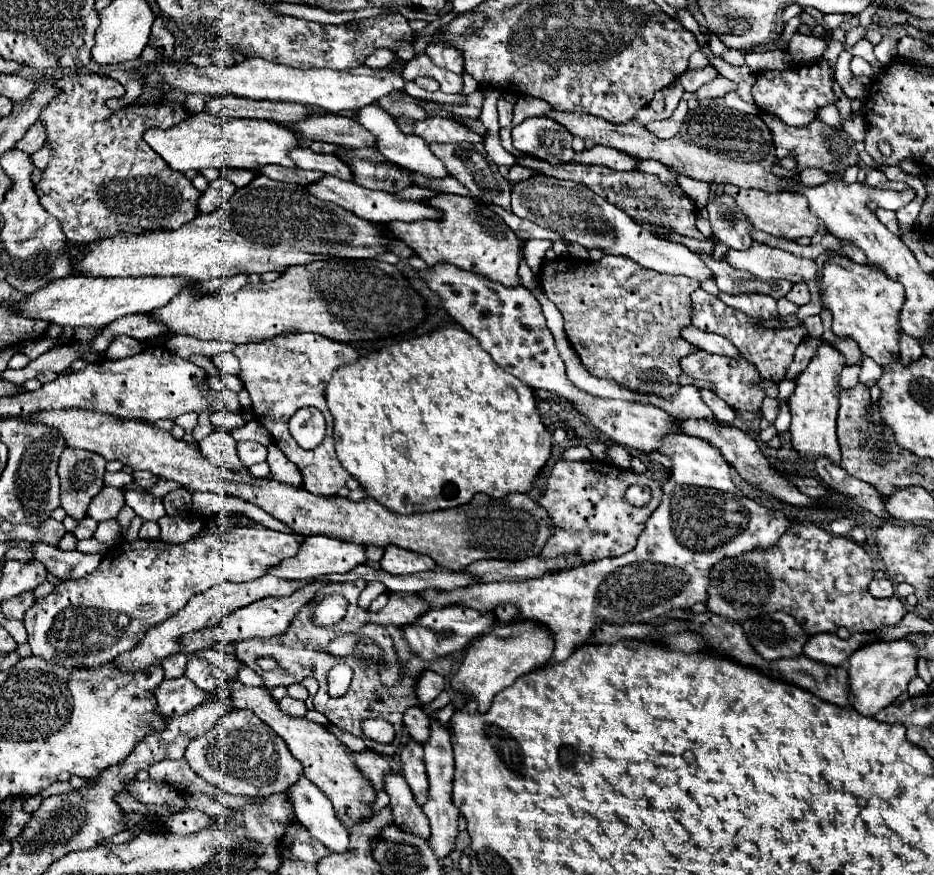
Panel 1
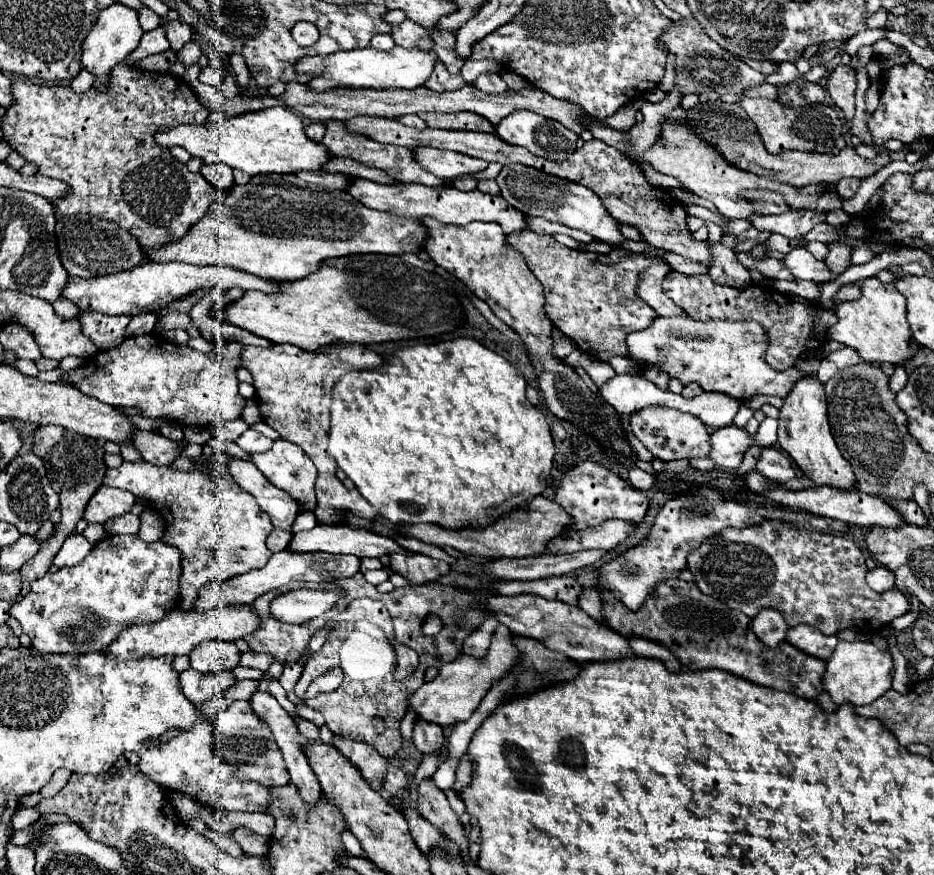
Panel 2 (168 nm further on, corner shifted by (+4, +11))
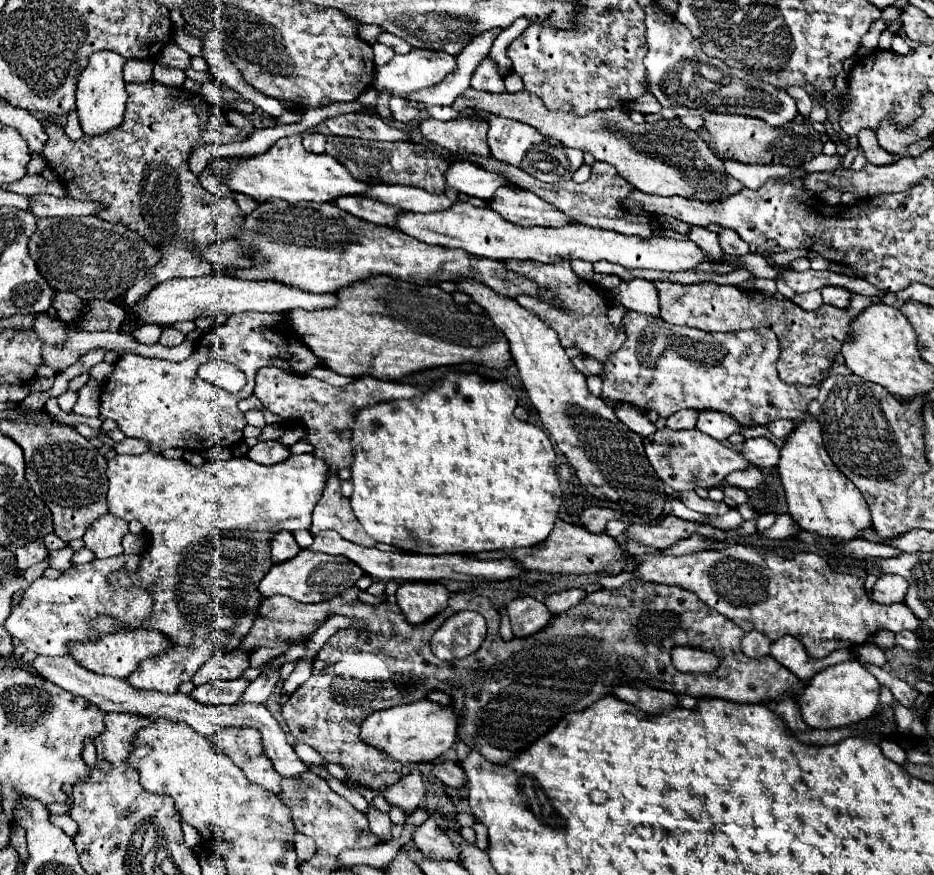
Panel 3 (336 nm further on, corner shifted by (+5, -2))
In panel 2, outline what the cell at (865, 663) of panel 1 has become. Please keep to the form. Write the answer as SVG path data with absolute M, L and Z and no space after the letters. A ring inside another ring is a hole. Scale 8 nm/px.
M840 641L826 663L824 689L836 705L846 701L854 705L868 705L892 687L892 671L894 659L890 651L880 651L870 641Z

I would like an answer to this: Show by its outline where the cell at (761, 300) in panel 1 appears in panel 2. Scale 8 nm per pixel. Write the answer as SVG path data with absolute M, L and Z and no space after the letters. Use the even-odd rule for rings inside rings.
M716 243L716 245L710 245L712 247L712 255L714 255L714 261L710 265L710 277L714 279L714 283L726 283L730 287L750 287L752 277L750 277L750 271L746 267L742 267L738 261L734 261L734 251Z

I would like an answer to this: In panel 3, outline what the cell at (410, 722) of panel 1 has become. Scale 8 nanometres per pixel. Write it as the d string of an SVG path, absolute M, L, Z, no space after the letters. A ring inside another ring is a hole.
M435 762L435 776L449 788L463 788L465 786L465 772L455 762Z

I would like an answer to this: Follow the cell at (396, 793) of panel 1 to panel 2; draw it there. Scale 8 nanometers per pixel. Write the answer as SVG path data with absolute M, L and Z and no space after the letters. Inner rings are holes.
M406 807L402 815L406 815L406 821L410 825L410 835L422 853L428 853L434 845L442 845L444 837L440 835L440 831L430 821L422 819L422 815L416 809Z

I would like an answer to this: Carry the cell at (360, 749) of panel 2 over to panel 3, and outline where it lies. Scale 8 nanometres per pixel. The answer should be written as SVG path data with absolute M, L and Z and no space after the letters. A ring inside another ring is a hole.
M371 804L367 818L369 818L369 828L371 828L371 832L373 832L375 836L379 836L383 842L391 840L391 826L393 826L393 824L391 824L391 820L389 820L389 814L379 812L379 810Z

